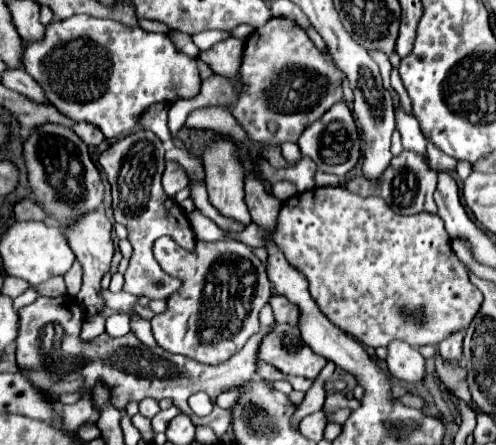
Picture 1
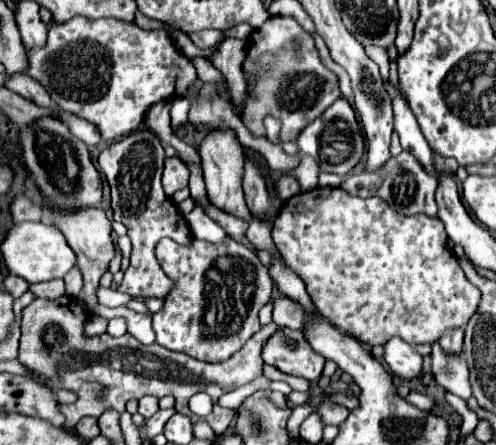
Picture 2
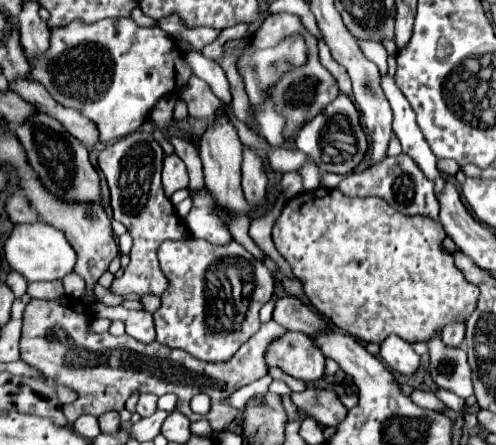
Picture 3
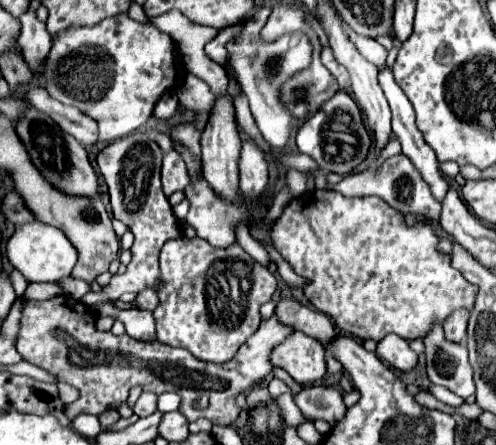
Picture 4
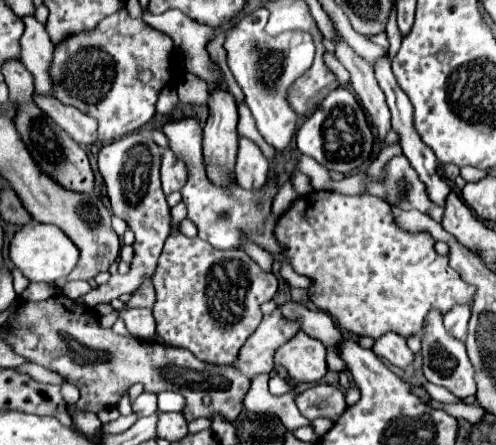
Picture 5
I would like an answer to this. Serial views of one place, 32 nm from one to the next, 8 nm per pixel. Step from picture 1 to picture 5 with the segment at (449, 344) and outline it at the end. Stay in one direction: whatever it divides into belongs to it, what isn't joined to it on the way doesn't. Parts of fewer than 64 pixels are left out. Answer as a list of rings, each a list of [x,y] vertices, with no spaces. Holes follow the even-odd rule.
[[[456,304],[456,308],[450,308],[448,314],[444,314],[444,326],[450,334],[454,334],[460,340],[466,340],[466,328],[470,320],[470,306],[468,304]]]

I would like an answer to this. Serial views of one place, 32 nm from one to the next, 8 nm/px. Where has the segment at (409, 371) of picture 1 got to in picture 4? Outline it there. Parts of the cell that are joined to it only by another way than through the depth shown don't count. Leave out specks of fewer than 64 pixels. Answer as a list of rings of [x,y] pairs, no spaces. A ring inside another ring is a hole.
[[[388,334],[376,344],[376,356],[400,370],[414,368],[416,360],[418,360],[418,356],[412,352],[408,342],[396,334]]]

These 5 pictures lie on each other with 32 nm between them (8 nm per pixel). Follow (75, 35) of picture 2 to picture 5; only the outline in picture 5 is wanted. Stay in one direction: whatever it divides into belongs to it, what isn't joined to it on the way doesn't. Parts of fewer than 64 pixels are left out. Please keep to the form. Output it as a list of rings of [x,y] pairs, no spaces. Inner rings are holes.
[[[120,8],[120,12],[102,20],[94,30],[74,34],[54,48],[54,62],[50,66],[54,96],[92,116],[98,122],[98,140],[112,142],[138,130],[156,114],[158,94],[172,78],[172,52],[174,44],[168,34],[144,24],[140,18],[132,18],[126,8]]]

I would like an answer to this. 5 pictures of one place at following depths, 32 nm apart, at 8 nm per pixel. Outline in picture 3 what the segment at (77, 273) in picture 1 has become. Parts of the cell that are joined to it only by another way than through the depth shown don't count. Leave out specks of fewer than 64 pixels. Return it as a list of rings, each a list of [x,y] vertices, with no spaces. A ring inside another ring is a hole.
[[[70,272],[68,276],[64,276],[62,278],[62,284],[64,284],[66,296],[72,296],[72,298],[80,298],[86,292],[84,280],[78,274],[74,274],[74,272]]]

